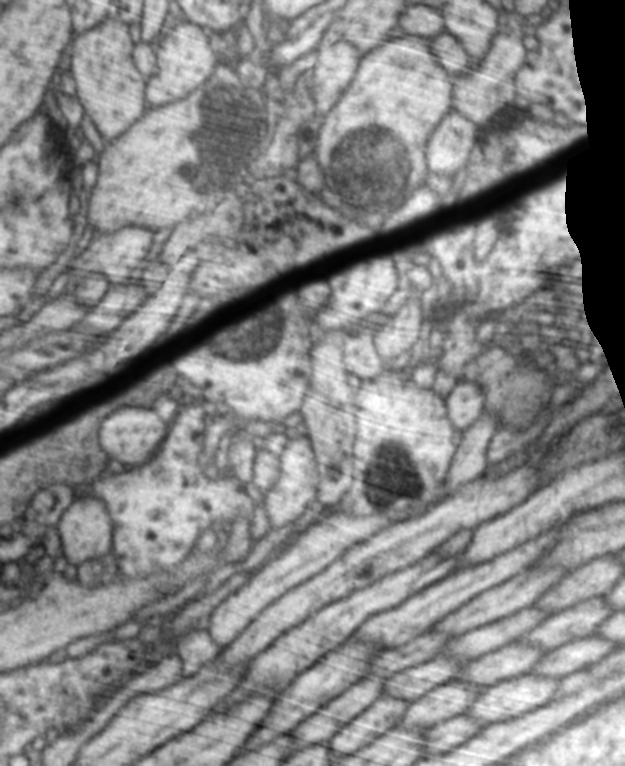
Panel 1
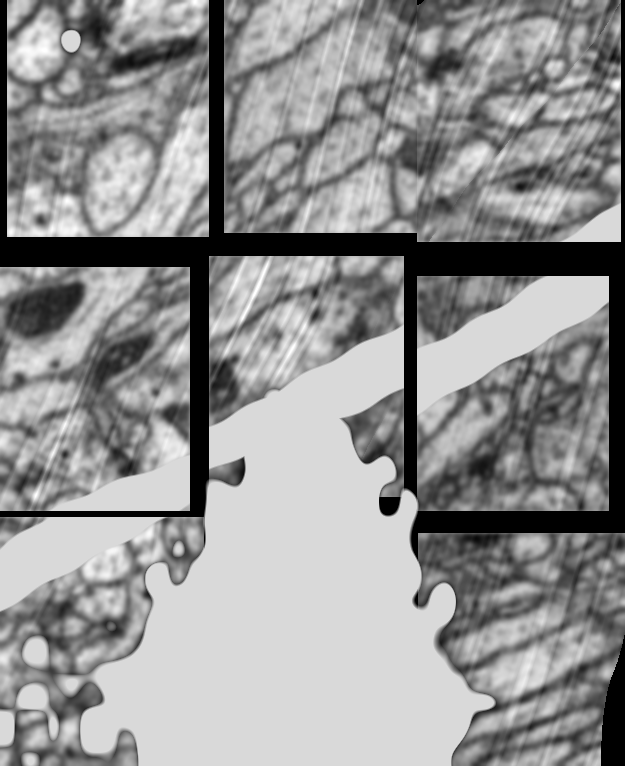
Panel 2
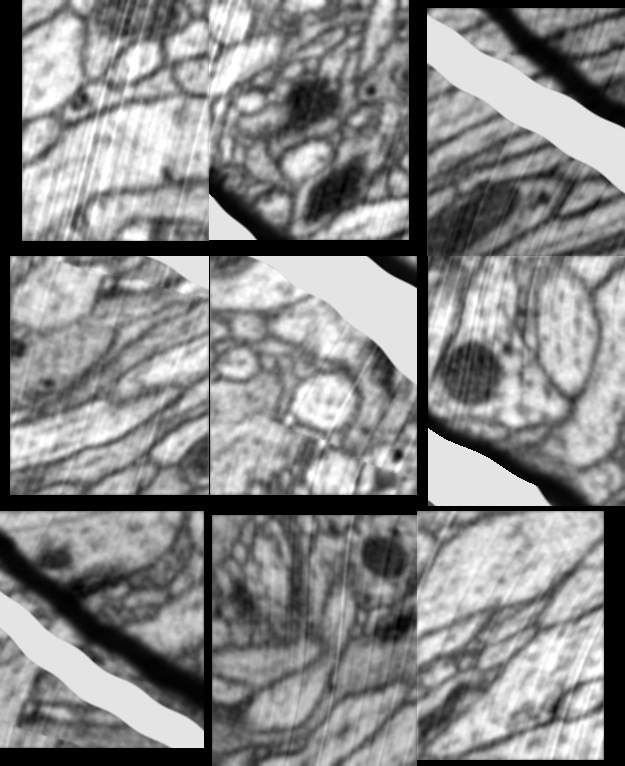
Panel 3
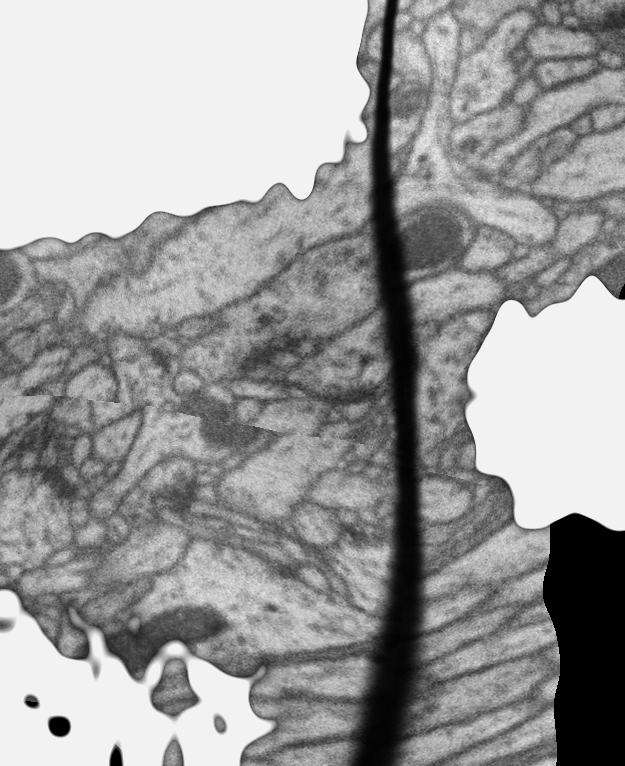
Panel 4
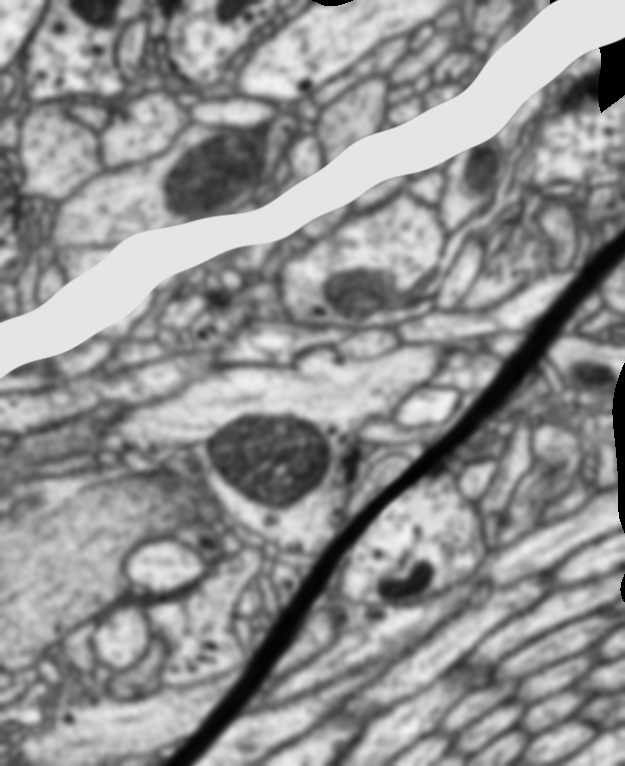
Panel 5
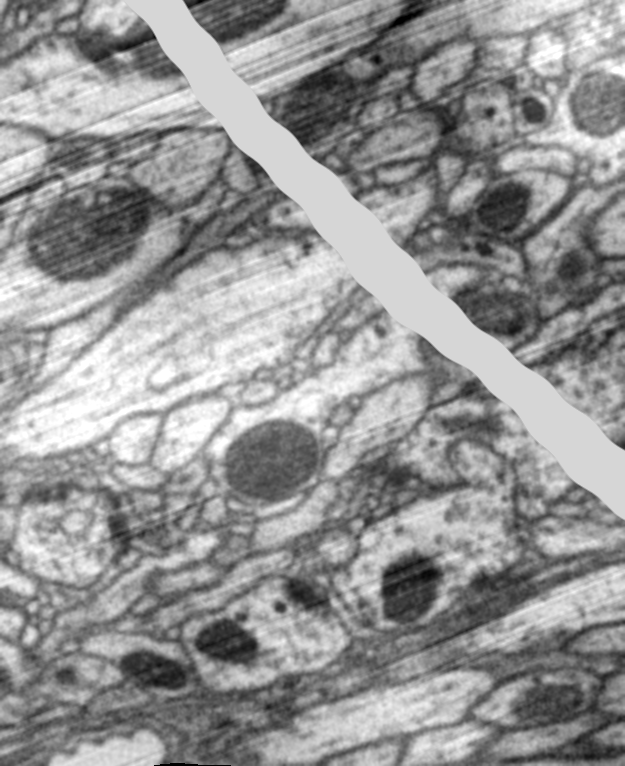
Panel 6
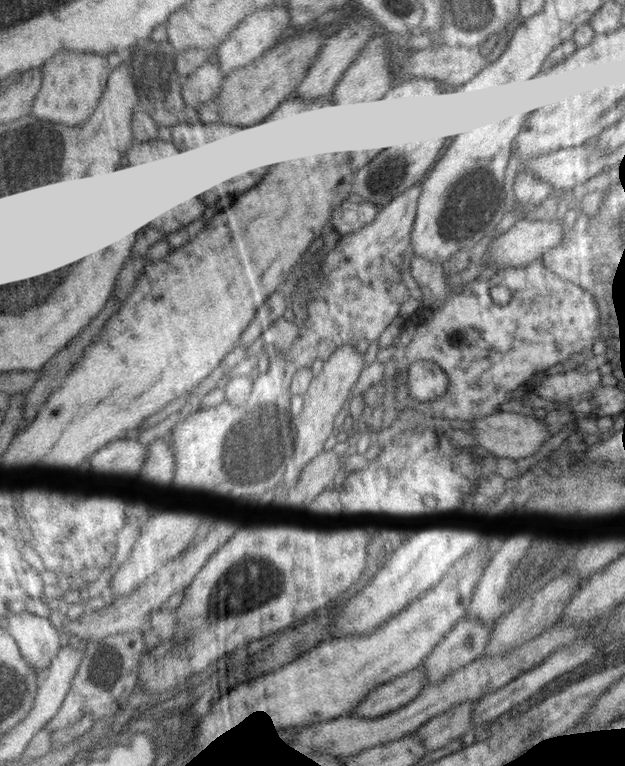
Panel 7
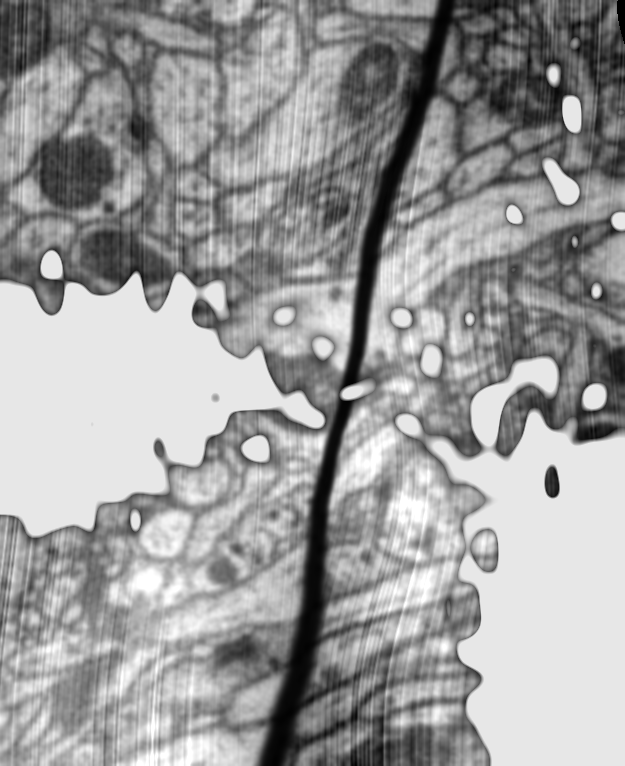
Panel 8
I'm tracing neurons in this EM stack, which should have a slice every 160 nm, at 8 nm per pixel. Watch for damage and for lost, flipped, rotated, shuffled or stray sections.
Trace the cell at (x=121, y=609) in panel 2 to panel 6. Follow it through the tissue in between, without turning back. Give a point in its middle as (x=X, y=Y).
(x=188, y=427)

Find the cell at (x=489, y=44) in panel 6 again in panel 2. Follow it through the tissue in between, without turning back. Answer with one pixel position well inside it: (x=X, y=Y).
(x=353, y=102)

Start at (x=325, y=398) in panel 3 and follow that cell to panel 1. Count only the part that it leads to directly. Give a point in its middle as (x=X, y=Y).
(x=134, y=433)

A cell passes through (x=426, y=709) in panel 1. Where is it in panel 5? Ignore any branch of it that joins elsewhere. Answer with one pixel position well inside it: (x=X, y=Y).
(x=506, y=749)

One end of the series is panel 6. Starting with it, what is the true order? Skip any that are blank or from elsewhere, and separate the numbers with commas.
6, 7, 4, 2, 3, 8, 5, 1

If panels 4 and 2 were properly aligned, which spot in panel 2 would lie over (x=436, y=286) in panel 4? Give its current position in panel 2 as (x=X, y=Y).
(x=492, y=397)

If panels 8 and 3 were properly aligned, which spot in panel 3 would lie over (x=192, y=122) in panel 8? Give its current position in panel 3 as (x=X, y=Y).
(x=572, y=328)

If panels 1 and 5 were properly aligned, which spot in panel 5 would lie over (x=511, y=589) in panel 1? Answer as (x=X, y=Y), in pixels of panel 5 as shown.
(x=518, y=662)

